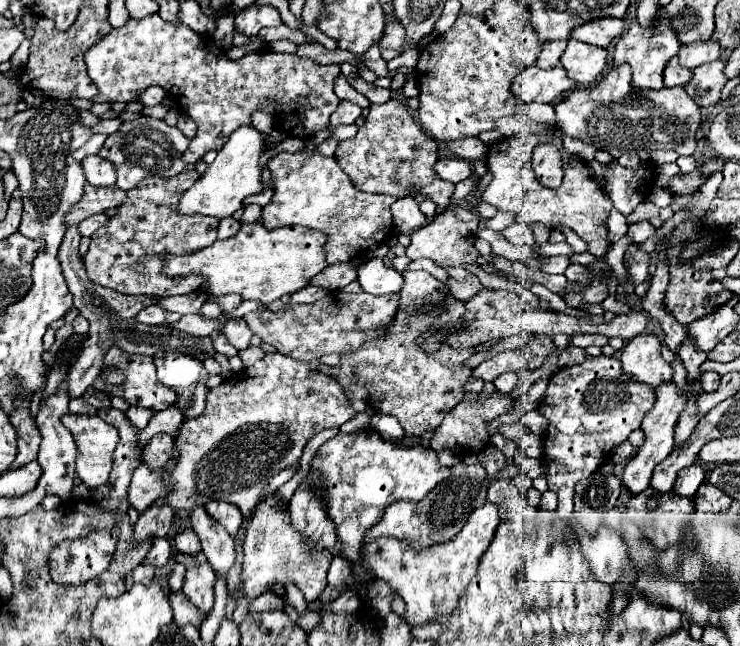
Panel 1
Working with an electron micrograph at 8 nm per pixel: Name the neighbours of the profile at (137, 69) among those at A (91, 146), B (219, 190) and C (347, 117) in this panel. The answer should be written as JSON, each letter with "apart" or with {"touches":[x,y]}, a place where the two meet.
{"A":"apart","B":{"touches":[232,133]},"C":{"touches":[333,111]}}

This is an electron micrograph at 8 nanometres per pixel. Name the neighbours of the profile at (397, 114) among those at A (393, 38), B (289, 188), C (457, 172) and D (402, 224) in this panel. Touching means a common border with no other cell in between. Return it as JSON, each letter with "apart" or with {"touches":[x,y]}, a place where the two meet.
{"A":"apart","B":{"touches":[357,187]},"C":{"touches":[439,175]},"D":{"touches":[408,194]}}

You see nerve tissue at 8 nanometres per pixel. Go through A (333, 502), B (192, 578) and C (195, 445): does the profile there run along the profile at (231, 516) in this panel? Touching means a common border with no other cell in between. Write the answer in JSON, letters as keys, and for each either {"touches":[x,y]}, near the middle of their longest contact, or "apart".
{"A":"apart","B":"apart","C":{"touches":[228,503]}}

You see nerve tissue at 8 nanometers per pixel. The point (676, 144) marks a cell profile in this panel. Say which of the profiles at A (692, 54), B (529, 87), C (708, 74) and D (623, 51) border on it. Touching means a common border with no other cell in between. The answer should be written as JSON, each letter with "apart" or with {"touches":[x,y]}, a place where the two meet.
{"A":"apart","B":{"touches":[565,95]},"C":{"touches":[691,96]},"D":{"touches":[631,77]}}

